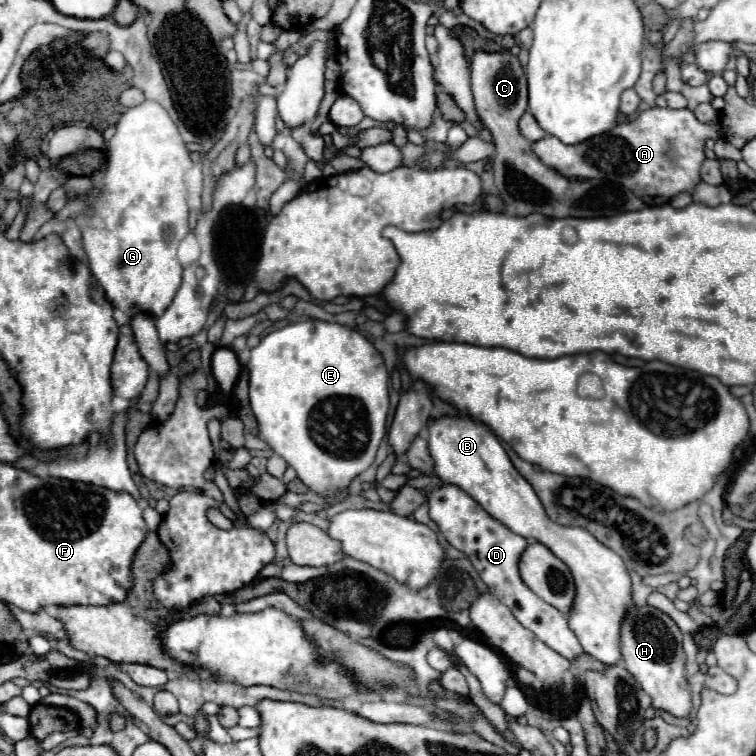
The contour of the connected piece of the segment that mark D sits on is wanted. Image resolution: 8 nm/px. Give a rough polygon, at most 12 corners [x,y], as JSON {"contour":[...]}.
{"contour":[[452,484],[428,514],[524,628],[568,660],[568,618],[520,578],[526,538]]}

